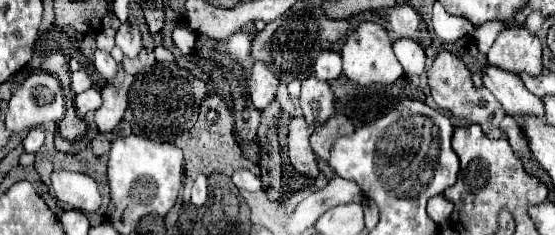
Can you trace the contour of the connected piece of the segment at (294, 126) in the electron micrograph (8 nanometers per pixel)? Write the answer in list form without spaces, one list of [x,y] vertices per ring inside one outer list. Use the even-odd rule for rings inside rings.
[[[303,116],[291,120],[289,124],[289,160],[299,174],[315,180],[319,176],[319,168],[317,168],[315,154],[309,146],[309,136],[313,134],[313,130],[315,126],[309,126]]]

